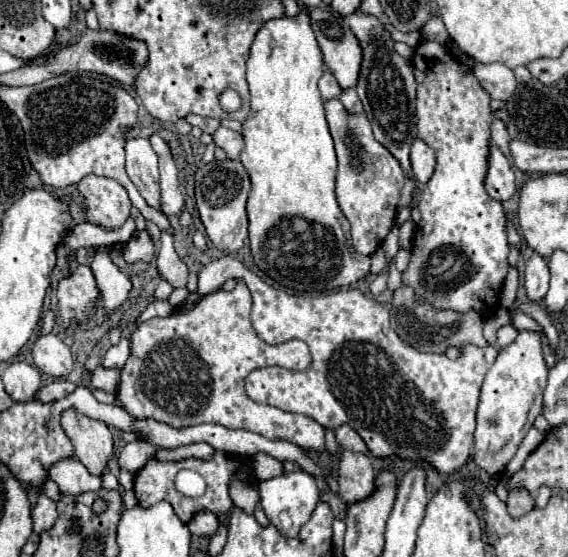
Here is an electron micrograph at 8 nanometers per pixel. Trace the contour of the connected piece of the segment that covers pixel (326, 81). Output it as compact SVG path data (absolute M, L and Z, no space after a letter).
M325 69L323 77L319 79L319 91L321 91L321 97L323 97L325 101L341 95L341 87L339 87L337 79L333 77L333 73L331 73L329 69Z

